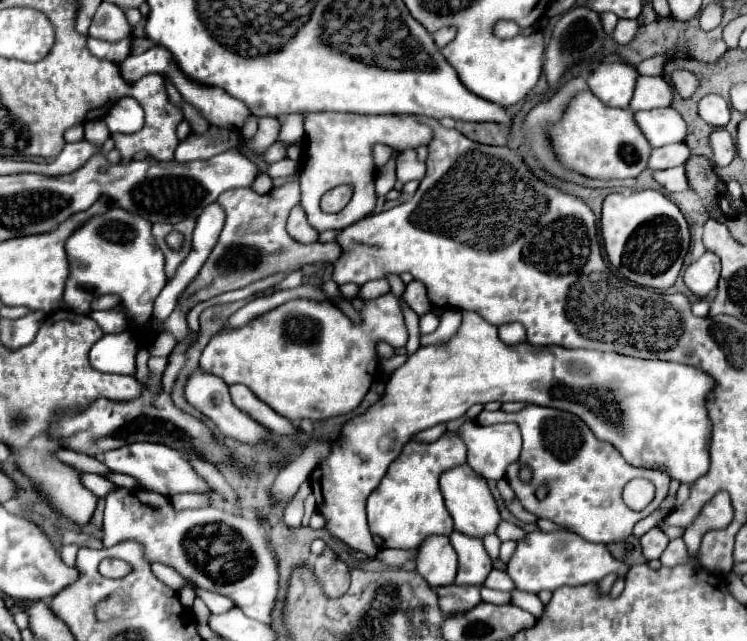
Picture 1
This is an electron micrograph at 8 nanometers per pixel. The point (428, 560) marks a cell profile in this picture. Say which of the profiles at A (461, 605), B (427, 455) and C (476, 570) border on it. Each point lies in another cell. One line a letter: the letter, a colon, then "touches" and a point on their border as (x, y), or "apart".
A: touches (443, 584)
B: touches (429, 536)
C: touches (456, 556)

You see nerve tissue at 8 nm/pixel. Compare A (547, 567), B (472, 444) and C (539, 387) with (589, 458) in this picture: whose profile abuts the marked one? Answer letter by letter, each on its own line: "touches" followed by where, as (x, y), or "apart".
A: touches (584, 538)
B: touches (520, 434)
C: touches (600, 439)

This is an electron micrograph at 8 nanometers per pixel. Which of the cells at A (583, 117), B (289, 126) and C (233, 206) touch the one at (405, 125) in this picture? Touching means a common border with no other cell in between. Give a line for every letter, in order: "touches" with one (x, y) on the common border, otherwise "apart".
A: apart
B: touches (302, 125)
C: touches (299, 189)

